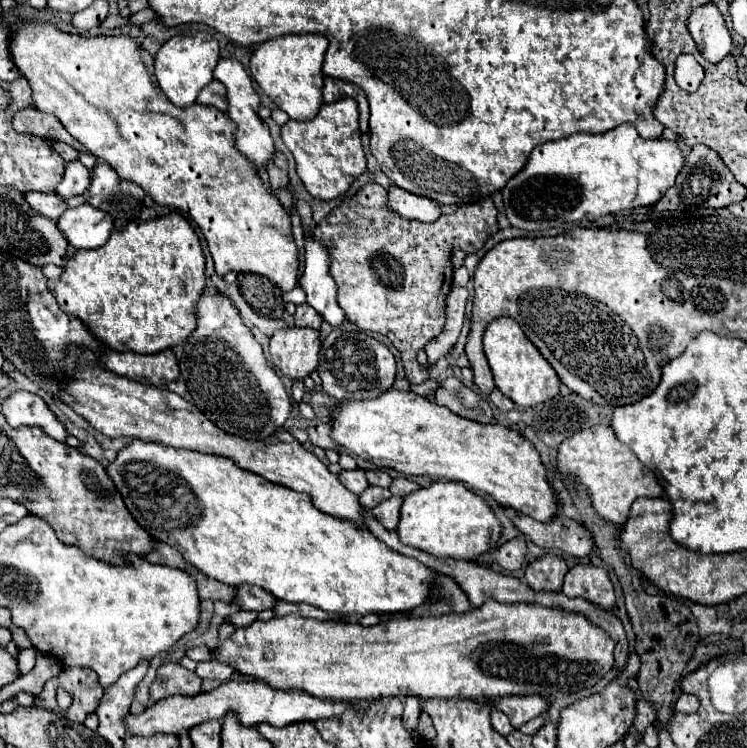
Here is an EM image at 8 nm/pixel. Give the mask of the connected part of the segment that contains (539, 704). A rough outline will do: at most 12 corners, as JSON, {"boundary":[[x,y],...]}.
{"boundary":[[537,694],[501,696],[493,706],[505,712],[515,728],[549,710]]}

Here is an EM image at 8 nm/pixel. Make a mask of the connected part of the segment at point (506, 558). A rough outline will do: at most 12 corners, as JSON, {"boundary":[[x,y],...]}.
{"boundary":[[523,536],[505,542],[493,560],[507,572],[523,566],[527,544]]}

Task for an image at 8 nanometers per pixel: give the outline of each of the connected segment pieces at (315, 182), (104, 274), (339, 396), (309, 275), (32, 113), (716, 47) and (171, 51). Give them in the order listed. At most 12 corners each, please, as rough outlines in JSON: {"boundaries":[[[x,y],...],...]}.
{"boundaries":[[[353,98],[287,120],[281,138],[313,198],[365,172]],[[181,214],[77,250],[63,312],[111,350],[195,330],[199,238]],[[335,328],[321,344],[323,390],[339,402],[393,386],[391,350]],[[305,236],[307,302],[331,326],[345,320],[327,248]],[[35,108],[13,116],[17,132],[59,140],[75,150],[85,150],[57,120]],[[713,2],[693,8],[689,32],[713,64],[731,52],[731,34]],[[179,34],[155,56],[175,106],[191,106],[213,80],[215,38]]]}

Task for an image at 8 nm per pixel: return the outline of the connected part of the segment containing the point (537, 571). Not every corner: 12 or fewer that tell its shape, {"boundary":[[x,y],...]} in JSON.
{"boundary":[[555,554],[531,562],[525,580],[533,590],[557,592],[567,562]]}

